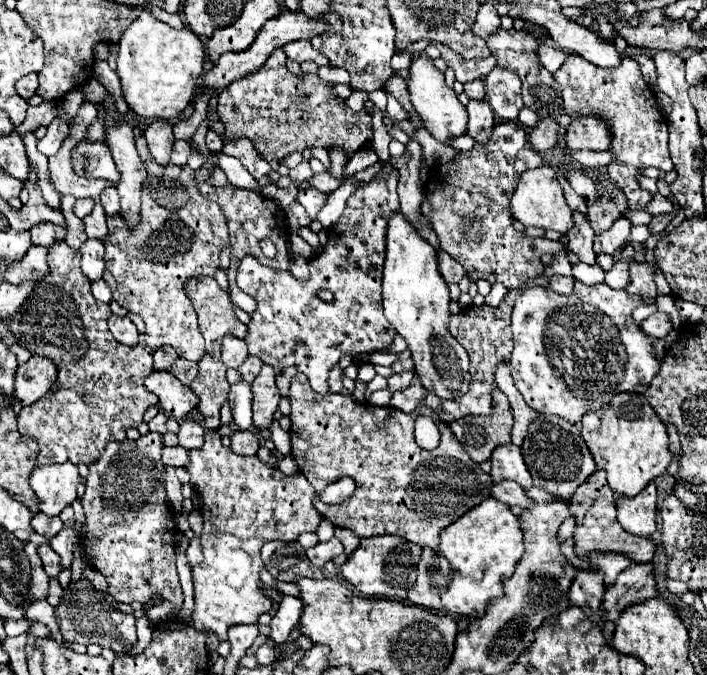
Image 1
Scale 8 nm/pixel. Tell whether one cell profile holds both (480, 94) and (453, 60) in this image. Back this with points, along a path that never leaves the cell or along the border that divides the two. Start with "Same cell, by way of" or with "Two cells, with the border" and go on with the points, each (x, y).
Two cells, with the border (463, 85), (466, 84), (466, 82), (471, 82), (472, 80), (478, 78), (484, 79)

